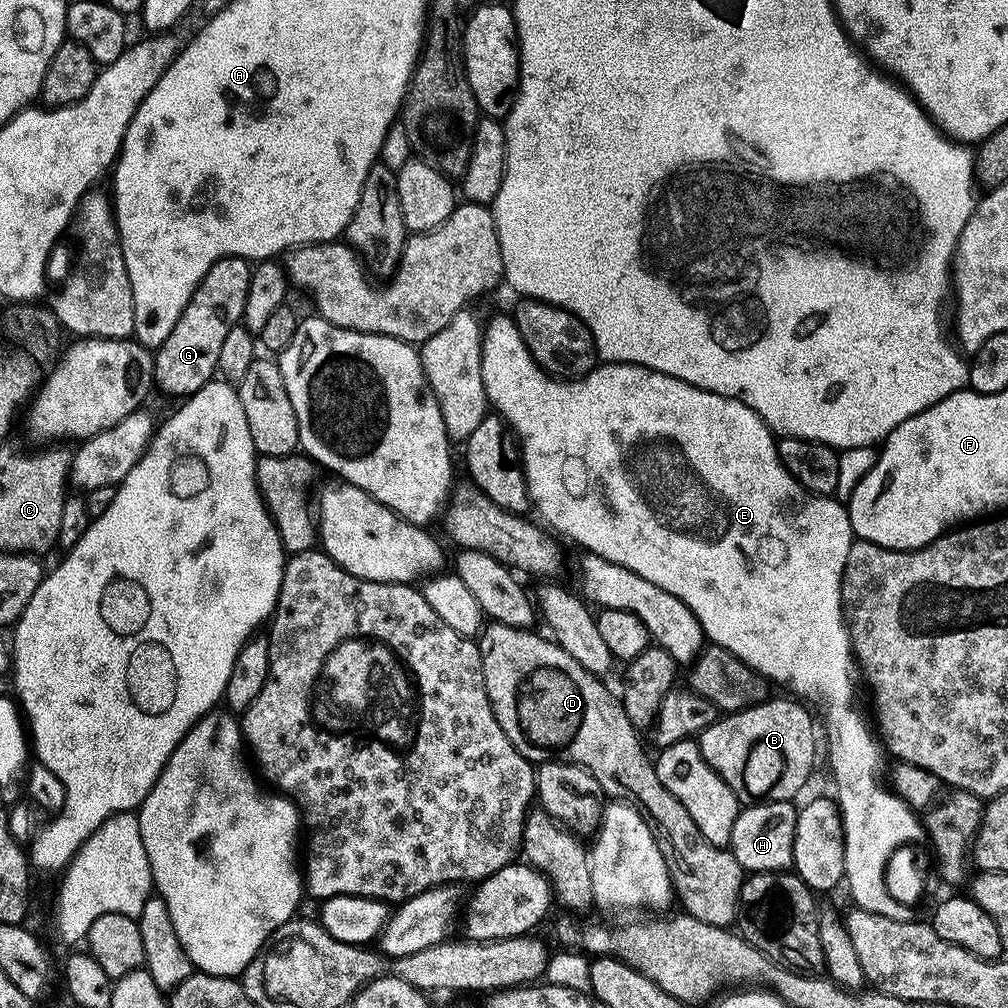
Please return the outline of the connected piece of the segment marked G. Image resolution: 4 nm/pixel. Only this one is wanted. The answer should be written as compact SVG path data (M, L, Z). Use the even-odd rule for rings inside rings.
M231 256L218 261L210 274L206 274L194 298L190 298L190 306L180 313L174 334L170 334L155 353L154 384L157 389L161 388L168 396L187 398L217 379L226 334L230 334L232 327L239 325L244 318L253 271L249 261Z

